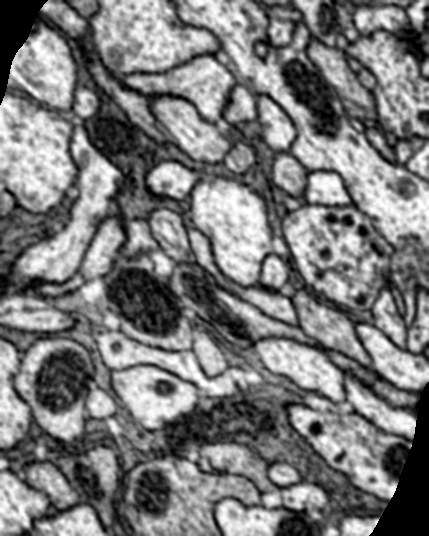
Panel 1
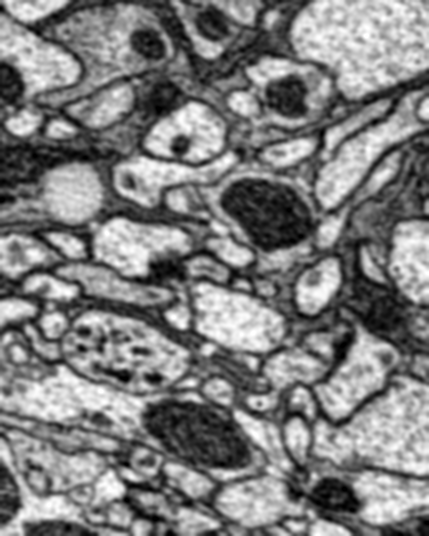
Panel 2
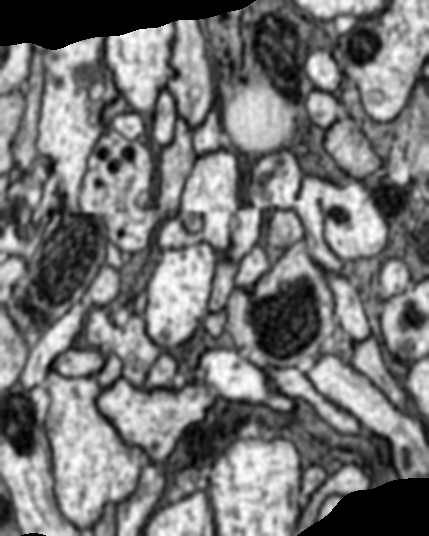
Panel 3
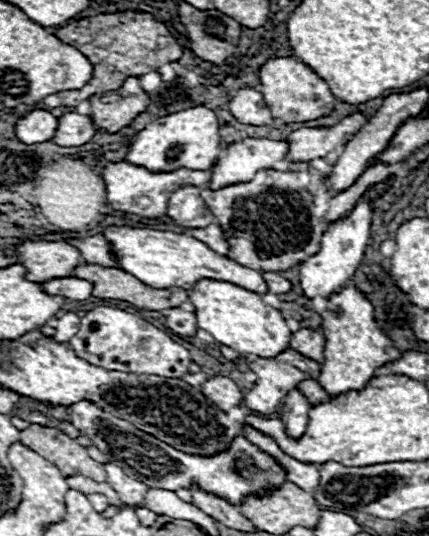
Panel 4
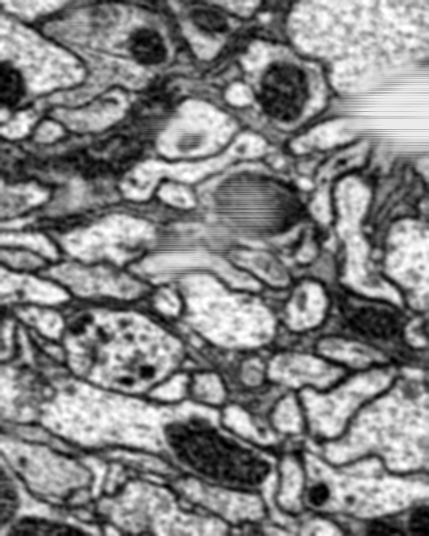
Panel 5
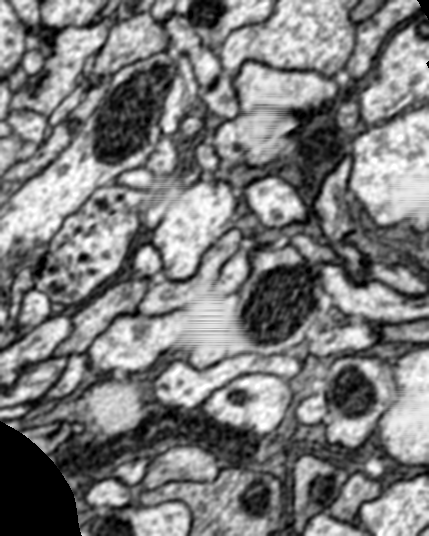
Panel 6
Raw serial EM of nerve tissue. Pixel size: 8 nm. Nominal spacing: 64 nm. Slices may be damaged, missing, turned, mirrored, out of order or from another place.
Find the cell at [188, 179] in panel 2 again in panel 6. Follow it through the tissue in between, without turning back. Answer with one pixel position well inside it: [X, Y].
[181, 385]

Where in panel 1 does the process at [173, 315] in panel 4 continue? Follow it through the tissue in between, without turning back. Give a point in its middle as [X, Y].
[274, 273]

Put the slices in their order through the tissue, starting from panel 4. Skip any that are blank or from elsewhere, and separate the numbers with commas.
4, 3, 2, 6, 5, 1

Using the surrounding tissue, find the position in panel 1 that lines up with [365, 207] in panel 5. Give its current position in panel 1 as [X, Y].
[55, 237]

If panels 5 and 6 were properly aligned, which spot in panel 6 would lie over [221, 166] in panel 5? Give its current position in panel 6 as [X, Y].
[259, 360]

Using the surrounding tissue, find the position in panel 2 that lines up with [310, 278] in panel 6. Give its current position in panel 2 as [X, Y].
[304, 216]

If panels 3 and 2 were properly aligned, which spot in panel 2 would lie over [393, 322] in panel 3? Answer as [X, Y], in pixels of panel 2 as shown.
[290, 114]

